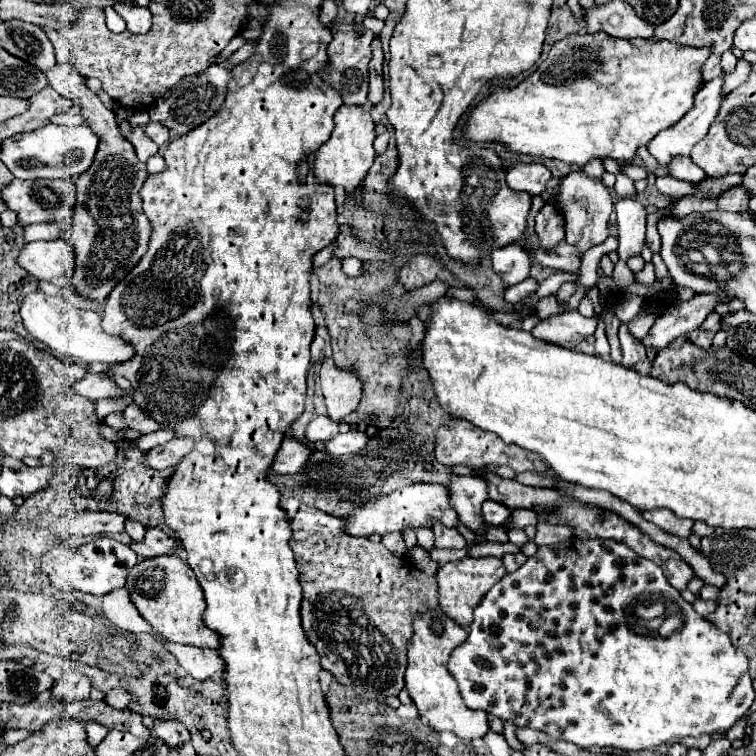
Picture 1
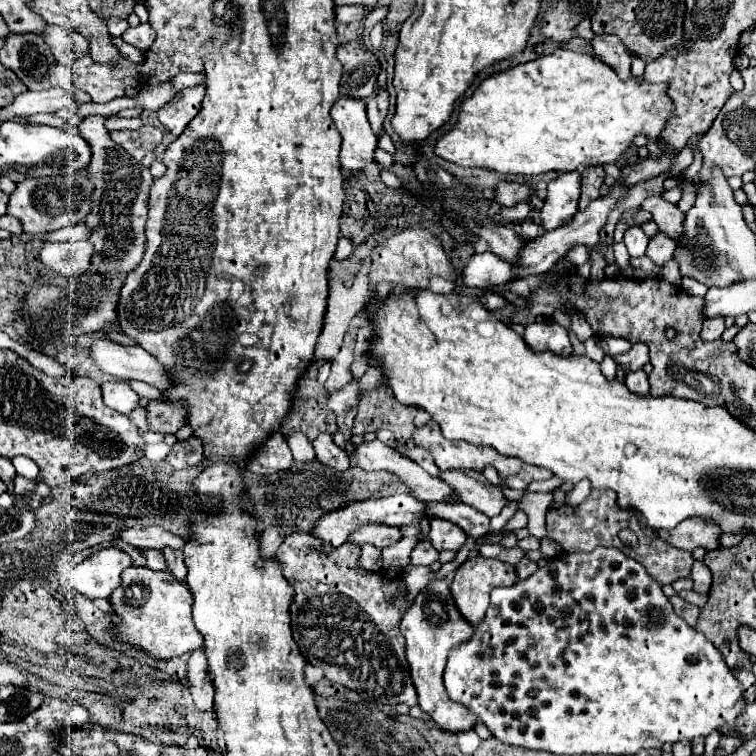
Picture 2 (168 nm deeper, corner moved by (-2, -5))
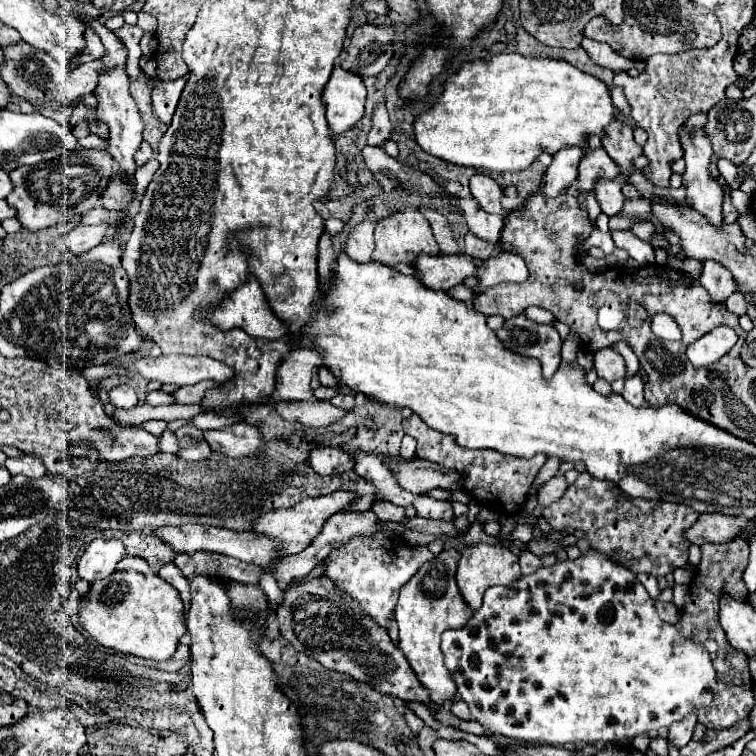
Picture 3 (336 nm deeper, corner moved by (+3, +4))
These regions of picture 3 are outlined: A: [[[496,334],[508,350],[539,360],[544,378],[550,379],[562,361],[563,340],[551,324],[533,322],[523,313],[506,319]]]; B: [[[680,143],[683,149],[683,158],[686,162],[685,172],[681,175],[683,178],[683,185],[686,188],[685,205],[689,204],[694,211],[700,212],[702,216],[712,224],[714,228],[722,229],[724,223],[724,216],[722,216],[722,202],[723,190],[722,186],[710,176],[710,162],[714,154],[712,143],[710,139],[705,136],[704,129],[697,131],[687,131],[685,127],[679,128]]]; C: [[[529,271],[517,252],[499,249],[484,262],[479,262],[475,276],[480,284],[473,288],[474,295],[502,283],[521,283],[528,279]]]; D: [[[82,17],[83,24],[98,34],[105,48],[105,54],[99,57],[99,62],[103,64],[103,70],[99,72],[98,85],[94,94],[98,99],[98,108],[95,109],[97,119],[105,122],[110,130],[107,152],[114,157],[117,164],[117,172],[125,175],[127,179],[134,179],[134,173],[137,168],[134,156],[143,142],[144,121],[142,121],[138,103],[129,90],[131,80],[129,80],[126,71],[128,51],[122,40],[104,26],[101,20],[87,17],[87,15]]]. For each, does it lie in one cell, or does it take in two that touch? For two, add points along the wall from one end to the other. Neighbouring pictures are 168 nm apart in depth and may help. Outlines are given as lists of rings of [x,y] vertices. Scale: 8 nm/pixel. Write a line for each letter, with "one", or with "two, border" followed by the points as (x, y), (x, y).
A: one
B: one
C: one
D: one

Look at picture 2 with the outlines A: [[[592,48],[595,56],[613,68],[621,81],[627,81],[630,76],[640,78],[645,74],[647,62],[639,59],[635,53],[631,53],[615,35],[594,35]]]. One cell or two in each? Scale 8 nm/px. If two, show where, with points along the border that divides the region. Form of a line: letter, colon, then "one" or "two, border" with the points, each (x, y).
A: two, border (627, 49), (626, 52), (629, 55), (630, 61), (629, 69), (632, 75)

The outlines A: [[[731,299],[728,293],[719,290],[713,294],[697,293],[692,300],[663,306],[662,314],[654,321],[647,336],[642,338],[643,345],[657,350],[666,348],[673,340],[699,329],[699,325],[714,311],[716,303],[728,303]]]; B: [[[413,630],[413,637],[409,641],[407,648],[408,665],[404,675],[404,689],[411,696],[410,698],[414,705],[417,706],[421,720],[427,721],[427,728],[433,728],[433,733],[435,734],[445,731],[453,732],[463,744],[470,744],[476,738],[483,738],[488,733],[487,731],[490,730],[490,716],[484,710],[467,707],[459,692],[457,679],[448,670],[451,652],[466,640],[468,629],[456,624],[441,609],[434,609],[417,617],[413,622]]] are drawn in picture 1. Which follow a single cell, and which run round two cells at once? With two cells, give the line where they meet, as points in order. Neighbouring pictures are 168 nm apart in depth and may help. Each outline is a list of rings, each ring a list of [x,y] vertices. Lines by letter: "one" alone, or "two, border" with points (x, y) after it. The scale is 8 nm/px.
A: one
B: one

